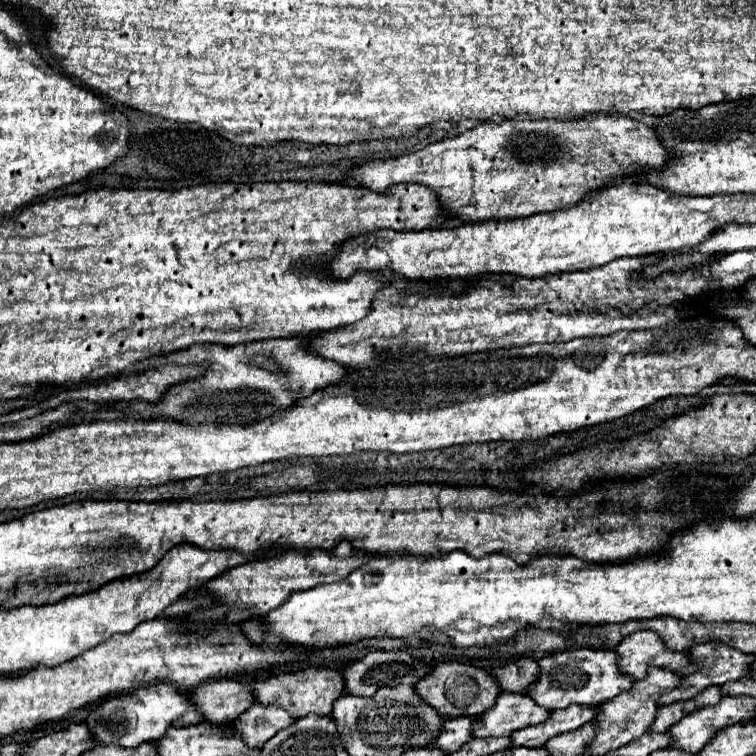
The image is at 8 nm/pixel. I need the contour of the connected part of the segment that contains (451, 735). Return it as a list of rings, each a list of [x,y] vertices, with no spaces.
[[[456,717],[456,719],[448,719],[444,723],[444,731],[440,733],[440,737],[430,745],[430,747],[438,747],[446,753],[454,753],[458,751],[464,743],[468,743],[470,739],[474,739],[472,735],[472,727],[478,719],[476,717]]]

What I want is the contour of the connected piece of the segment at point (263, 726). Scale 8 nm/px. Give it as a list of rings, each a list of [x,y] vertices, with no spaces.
[[[254,703],[248,711],[244,711],[244,715],[236,719],[234,727],[244,737],[248,747],[262,747],[268,739],[272,739],[272,735],[284,727],[290,727],[292,723],[292,715],[288,715],[288,711],[282,707]]]

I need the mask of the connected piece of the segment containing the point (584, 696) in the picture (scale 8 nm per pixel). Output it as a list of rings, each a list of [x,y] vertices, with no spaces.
[[[574,647],[554,655],[546,655],[538,661],[540,679],[528,689],[528,695],[542,707],[564,709],[572,703],[578,705],[600,705],[608,699],[614,699],[622,691],[632,687],[634,679],[624,675],[618,667],[618,655],[612,649],[592,649],[592,647]]]

